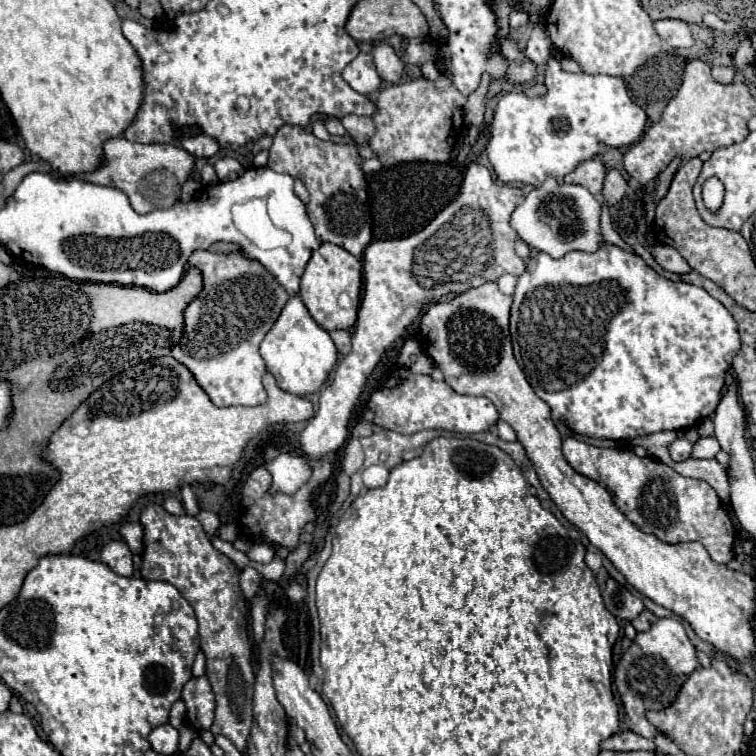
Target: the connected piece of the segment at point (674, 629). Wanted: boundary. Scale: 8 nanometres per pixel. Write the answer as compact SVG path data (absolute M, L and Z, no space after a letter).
M657 619L653 627L645 633L637 633L629 651L621 657L621 671L625 675L627 687L619 687L619 695L625 707L625 713L631 719L631 731L653 739L659 731L645 719L645 711L663 709L673 703L681 683L695 671L697 657L695 647L691 645L679 619Z

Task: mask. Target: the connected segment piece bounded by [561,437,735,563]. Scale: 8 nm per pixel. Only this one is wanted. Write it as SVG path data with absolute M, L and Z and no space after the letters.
M567 437L561 449L567 463L577 473L605 487L621 513L643 533L651 533L665 543L699 541L715 563L733 559L735 528L721 499L707 481L687 479L665 463L651 457L639 457L631 449L593 447L575 437Z

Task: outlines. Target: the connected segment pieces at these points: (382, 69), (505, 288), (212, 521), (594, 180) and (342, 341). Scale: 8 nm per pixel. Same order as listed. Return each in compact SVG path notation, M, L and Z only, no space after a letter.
M377 45L373 49L373 59L375 59L377 73L383 81L387 81L387 83L399 83L401 81L403 61L389 45Z
M501 275L501 277L497 279L499 291L501 291L501 293L507 293L507 295L513 295L515 283L517 283L517 277L515 277L515 275Z
M199 509L197 519L199 519L199 523L203 525L203 529L207 531L207 535L215 535L217 525L219 525L219 517L217 517L217 513L215 513L215 511L209 511L209 509Z
M587 159L583 163L577 165L575 171L571 171L569 175L565 175L565 183L577 183L587 187L595 197L601 195L603 189L603 177L605 177L605 167L601 163L601 159Z
M331 331L331 339L341 355L347 355L351 351L351 335L349 331Z

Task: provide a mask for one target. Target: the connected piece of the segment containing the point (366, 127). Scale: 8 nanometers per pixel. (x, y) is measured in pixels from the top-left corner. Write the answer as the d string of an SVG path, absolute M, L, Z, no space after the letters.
M345 115L343 117L343 125L347 129L347 133L361 145L367 143L369 135L373 135L375 127L373 121L369 117L357 117L357 115Z

